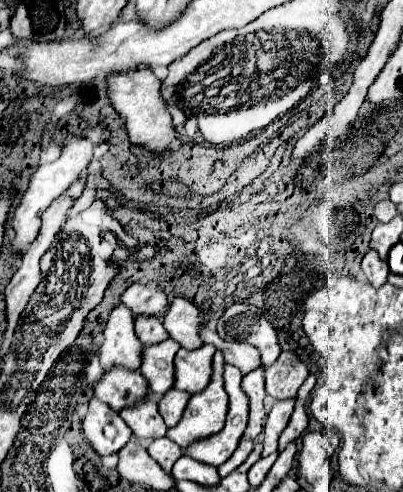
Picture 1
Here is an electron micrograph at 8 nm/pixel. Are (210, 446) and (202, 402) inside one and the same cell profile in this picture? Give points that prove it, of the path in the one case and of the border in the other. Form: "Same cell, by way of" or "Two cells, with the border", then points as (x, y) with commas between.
Two cells, with the border (184, 450), (190, 444), (194, 444), (195, 441), (203, 440), (205, 437), (218, 433), (225, 426), (229, 398), (224, 388), (224, 369)

